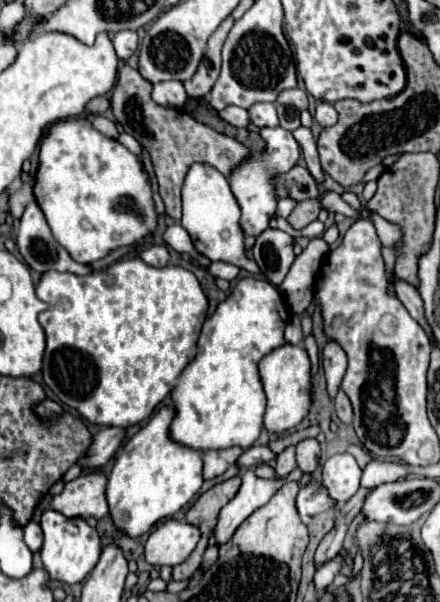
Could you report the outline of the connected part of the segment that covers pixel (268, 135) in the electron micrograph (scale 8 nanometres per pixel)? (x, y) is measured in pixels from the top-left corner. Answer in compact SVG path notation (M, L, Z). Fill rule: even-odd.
M265 127L259 131L261 139L265 141L265 149L261 153L251 153L249 157L245 157L245 161L241 161L237 165L237 169L233 169L233 173L229 173L229 185L231 191L241 207L241 229L243 233L249 235L259 235L269 227L271 217L275 215L277 209L277 195L275 195L275 179L289 171L301 157L301 149L295 141L295 137L291 135L291 131L285 131L283 127Z

